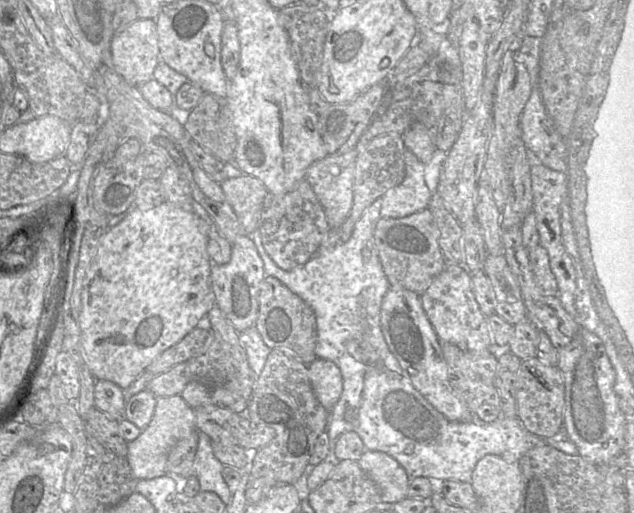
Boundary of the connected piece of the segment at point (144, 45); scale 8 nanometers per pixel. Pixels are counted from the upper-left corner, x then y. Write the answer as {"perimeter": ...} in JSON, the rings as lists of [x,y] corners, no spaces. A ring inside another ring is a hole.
{"perimeter":[[[137,19],[123,31],[115,32],[111,41],[111,53],[115,70],[129,84],[139,87],[154,79],[153,73],[160,61],[155,19]]]}

